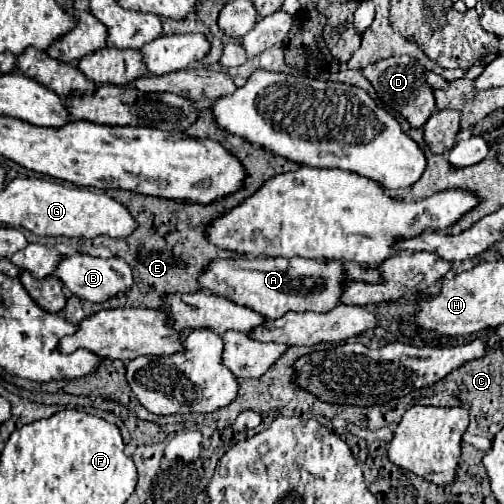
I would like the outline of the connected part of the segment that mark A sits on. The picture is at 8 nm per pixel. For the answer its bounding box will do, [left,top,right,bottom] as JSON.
[198,256,380,320]

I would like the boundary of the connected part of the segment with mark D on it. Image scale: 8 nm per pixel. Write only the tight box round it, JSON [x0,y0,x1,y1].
[362,56,436,128]

